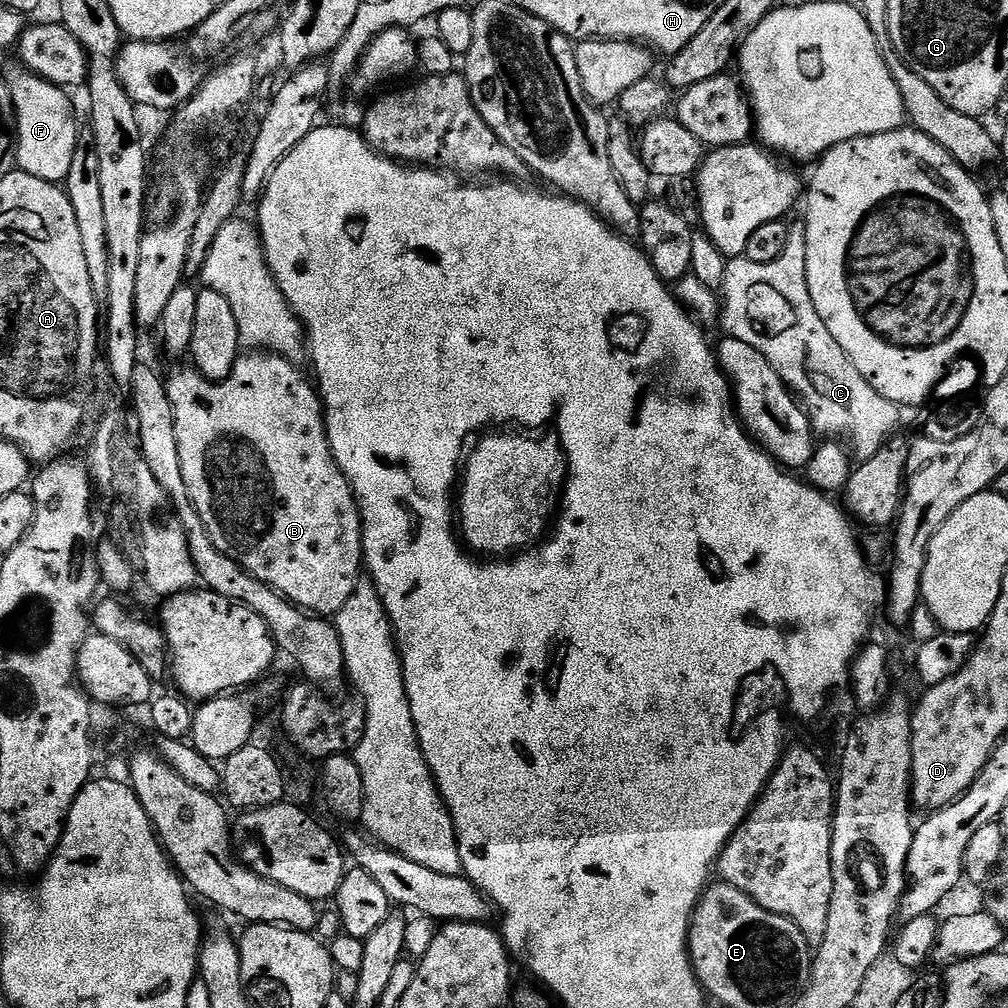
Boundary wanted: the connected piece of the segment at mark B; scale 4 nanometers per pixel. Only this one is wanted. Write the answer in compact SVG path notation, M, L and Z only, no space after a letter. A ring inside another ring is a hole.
M252 350L238 357L224 380L208 380L195 370L176 372L172 377L169 375L166 383L172 407L174 434L178 440L178 462L182 462L182 478L186 480L186 490L190 494L192 505L198 510L208 537L212 539L216 549L238 562L238 566L258 578L258 582L270 586L278 595L285 596L296 607L317 616L332 618L342 610L342 606L346 606L346 598L354 594L354 586L362 579L364 523L360 520L360 507L356 495L352 493L350 482L336 465L336 460L328 448L328 433L324 430L322 405L317 389L310 383L309 377L300 376L299 370L292 364L295 363L289 362L283 356L263 350Z

